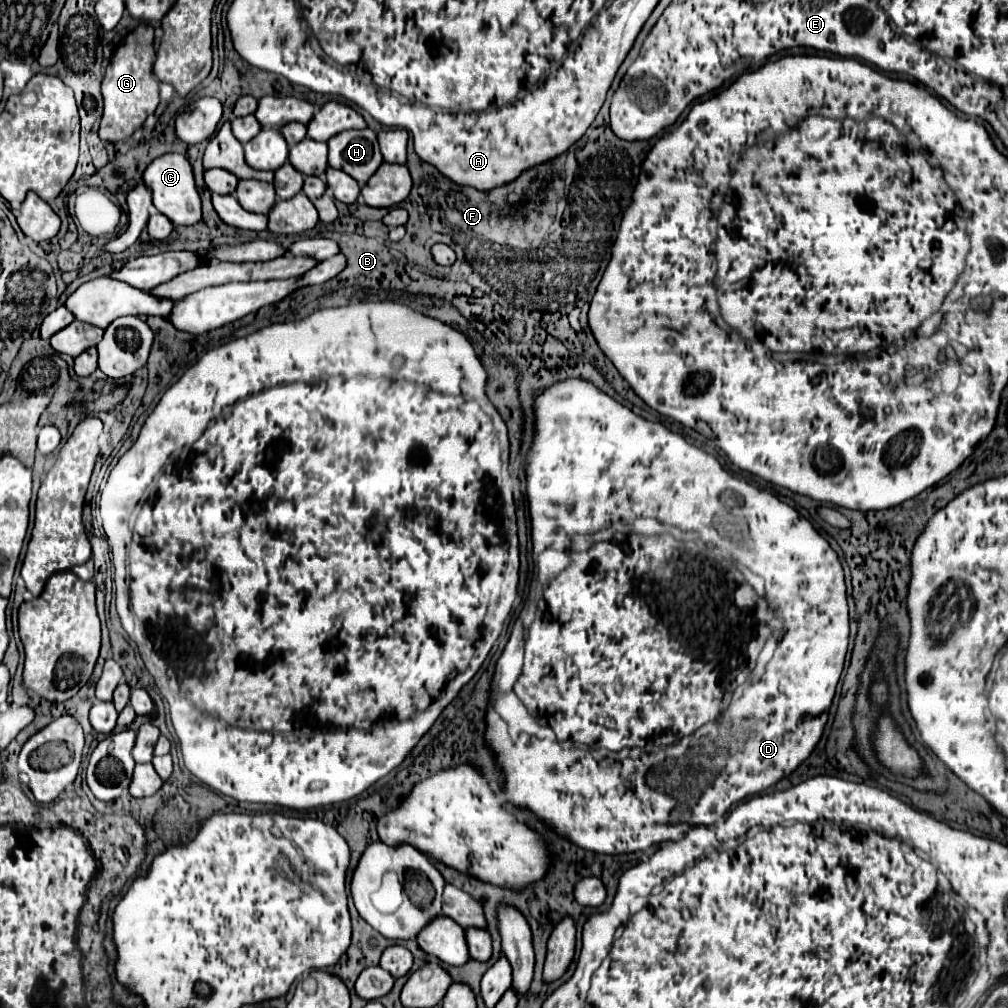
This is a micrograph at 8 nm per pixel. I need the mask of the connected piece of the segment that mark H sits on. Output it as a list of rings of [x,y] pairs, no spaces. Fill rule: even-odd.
[[[371,127],[343,131],[331,137],[327,145],[329,145],[329,165],[335,169],[343,169],[353,179],[357,179],[359,185],[365,185],[383,163],[377,133]]]

